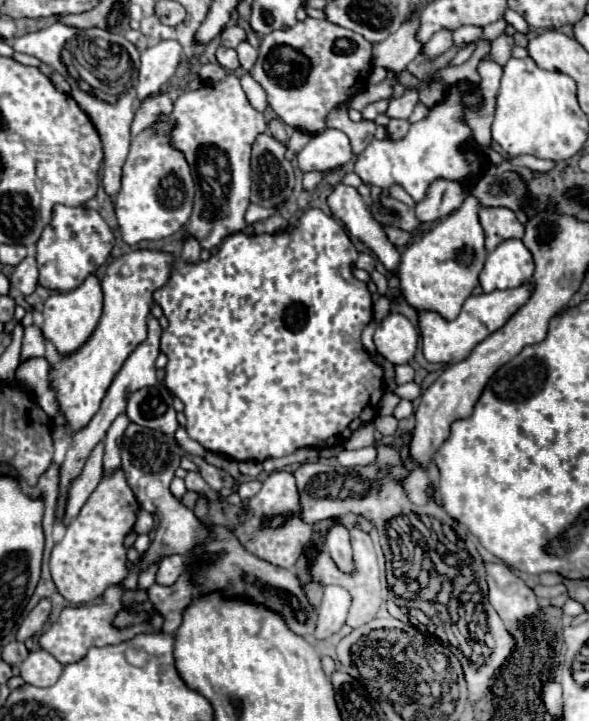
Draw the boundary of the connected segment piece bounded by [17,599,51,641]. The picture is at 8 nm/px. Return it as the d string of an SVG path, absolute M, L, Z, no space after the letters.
M49 599L39 601L39 605L21 623L21 627L17 631L17 641L25 641L29 637L39 635L43 631L43 627L45 627L45 621L49 619L49 613L51 613L51 601Z

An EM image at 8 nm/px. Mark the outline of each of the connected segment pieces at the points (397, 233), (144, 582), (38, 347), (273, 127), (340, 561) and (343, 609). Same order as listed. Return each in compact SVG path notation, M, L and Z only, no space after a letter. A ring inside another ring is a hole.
M389 227L389 231L385 231L385 233L387 233L389 241L391 241L393 245L397 245L397 247L407 245L407 243L411 241L411 235L409 235L407 231L401 231L401 229L393 229L393 227Z
M157 565L149 567L147 571L143 571L143 573L139 575L139 581L137 581L137 589L147 589L147 587L151 587L151 585L155 583L155 571L157 571Z
M31 325L31 327L25 327L23 345L21 345L21 363L35 357L45 357L45 339L41 335L41 329Z
M271 119L271 121L269 121L269 131L271 131L271 135L273 135L277 141L281 141L281 143L287 141L285 123L283 123L281 119Z
M335 523L329 529L327 535L327 551L333 559L333 563L343 571L343 573L353 573L355 571L355 563L353 563L353 553L351 553L351 543L349 543L349 531Z
M339 585L325 587L325 595L319 605L319 619L317 619L315 637L327 639L333 633L337 633L345 625L349 607L351 607L351 595L343 587L339 587Z

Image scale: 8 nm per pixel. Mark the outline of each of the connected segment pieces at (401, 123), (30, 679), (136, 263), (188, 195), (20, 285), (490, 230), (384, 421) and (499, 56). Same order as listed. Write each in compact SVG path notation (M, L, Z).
M391 119L389 125L387 125L387 131L389 131L389 137L393 141L399 141L399 139L403 139L407 135L409 121L405 121L405 119Z
M45 649L29 653L29 657L21 663L21 677L25 683L35 687L51 687L61 677L63 665Z
M135 249L131 253L125 253L121 257L117 257L115 261L111 261L107 265L107 271L103 275L103 315L101 321L93 333L93 337L73 355L63 359L61 369L51 369L51 379L53 379L53 387L57 391L59 403L61 403L61 411L67 417L67 425L77 431L81 427L85 427L85 423L89 423L89 419L97 413L101 399L105 395L105 391L109 389L113 377L117 375L117 371L121 369L121 365L125 363L125 359L135 351L137 345L141 345L147 339L147 317L153 305L153 293L163 287L173 271L173 263L175 263L175 255L167 253L167 251L155 251L155 249Z
M159 121L131 141L131 151L123 167L121 191L115 197L115 217L127 245L145 239L171 237L187 223L193 207L193 175L183 151L171 145L177 121Z
M29 255L25 257L13 271L11 275L11 287L19 289L25 297L31 295L37 287L37 263L35 263L35 257Z
M483 207L479 211L479 221L485 231L485 247L493 251L499 243L507 239L523 239L525 229L517 215L503 207Z
M379 415L379 417L375 419L375 427L377 427L377 431L379 431L381 435L389 437L389 435L393 435L393 433L397 431L397 419L395 419L393 415L387 415L387 417Z
M501 33L497 39L493 39L491 41L491 57L497 61L497 63L501 63L501 65L505 65L509 59L511 59L511 49L513 49L513 37L511 35L507 35L507 33Z

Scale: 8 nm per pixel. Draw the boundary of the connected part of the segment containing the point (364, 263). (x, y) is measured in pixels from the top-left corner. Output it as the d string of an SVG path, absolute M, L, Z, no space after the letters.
M361 253L355 265L357 265L359 269L367 271L367 273L373 273L373 271L375 271L375 265L377 265L377 259L375 259L373 255L369 255L369 253Z

